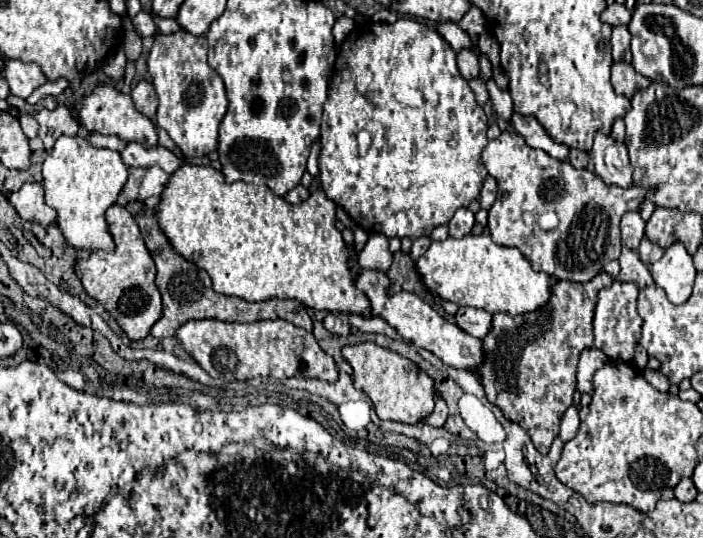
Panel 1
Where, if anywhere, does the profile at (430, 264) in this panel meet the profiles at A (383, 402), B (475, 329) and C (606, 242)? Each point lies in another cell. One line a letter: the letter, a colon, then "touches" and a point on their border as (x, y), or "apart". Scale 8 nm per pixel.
A: apart
B: touches (476, 308)
C: touches (524, 256)

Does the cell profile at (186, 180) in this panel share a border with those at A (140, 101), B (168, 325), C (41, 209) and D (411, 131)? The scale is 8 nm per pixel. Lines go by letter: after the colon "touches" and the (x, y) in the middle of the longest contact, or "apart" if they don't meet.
A: apart
B: touches (211, 278)
C: apart
D: touches (327, 196)

